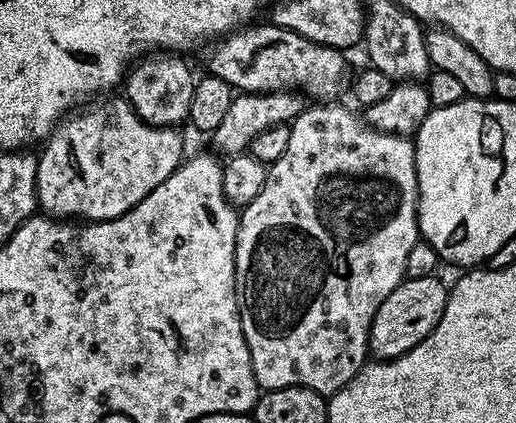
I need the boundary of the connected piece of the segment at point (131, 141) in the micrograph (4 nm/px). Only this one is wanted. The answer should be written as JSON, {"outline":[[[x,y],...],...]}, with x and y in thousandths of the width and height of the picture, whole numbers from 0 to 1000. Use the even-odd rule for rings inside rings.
{"outline":[[[227,227],[157,255],[167,260],[128,267],[85,338],[87,357],[78,357],[72,378],[72,485],[89,508],[172,525],[229,515],[271,482],[351,390],[353,310],[285,293],[240,229],[219,229]]]}

